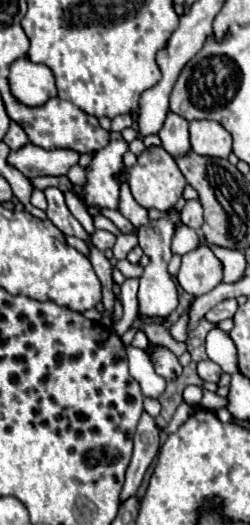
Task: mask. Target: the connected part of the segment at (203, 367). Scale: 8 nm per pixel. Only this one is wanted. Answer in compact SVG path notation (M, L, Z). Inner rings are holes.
M202 360L202 362L198 362L198 376L204 382L218 382L222 376L222 368L212 360Z

